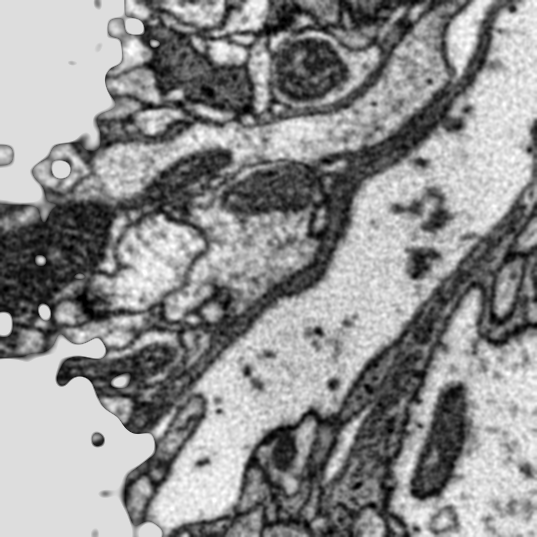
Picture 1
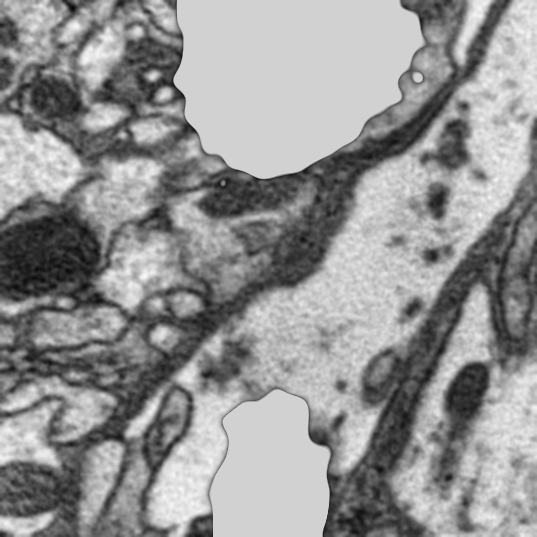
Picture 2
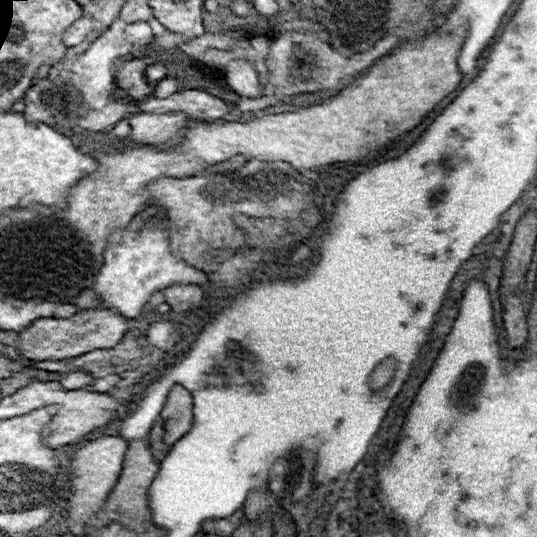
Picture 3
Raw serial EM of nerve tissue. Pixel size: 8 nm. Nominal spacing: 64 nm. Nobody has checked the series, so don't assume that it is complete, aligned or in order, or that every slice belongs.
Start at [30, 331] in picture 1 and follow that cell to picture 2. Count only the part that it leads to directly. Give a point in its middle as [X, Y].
[0, 335]

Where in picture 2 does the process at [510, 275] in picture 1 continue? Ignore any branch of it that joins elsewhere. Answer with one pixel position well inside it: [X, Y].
[516, 302]

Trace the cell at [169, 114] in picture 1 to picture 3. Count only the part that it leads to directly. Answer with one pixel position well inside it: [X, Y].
[156, 128]

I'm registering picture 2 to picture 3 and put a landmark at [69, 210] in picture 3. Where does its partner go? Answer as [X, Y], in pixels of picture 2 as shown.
[77, 212]

